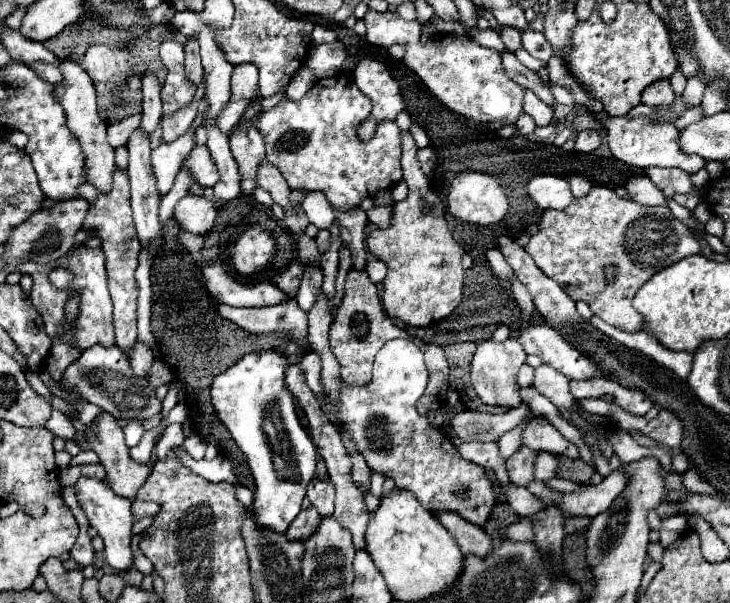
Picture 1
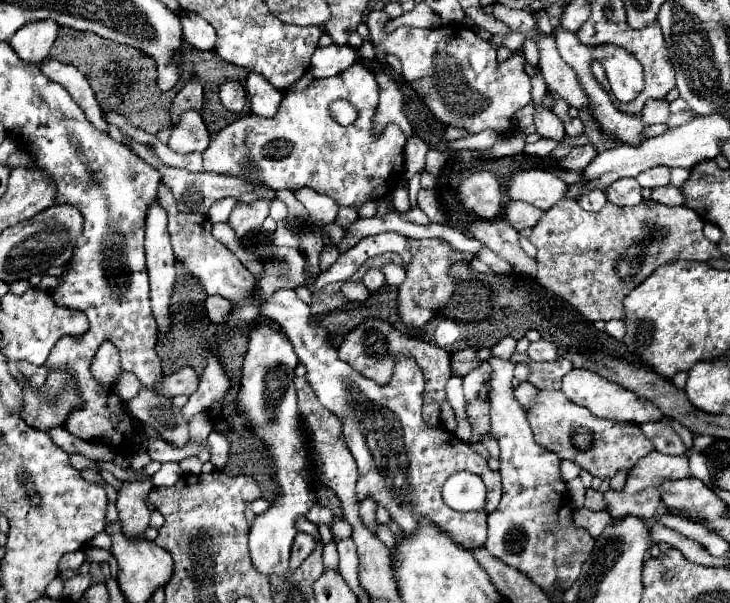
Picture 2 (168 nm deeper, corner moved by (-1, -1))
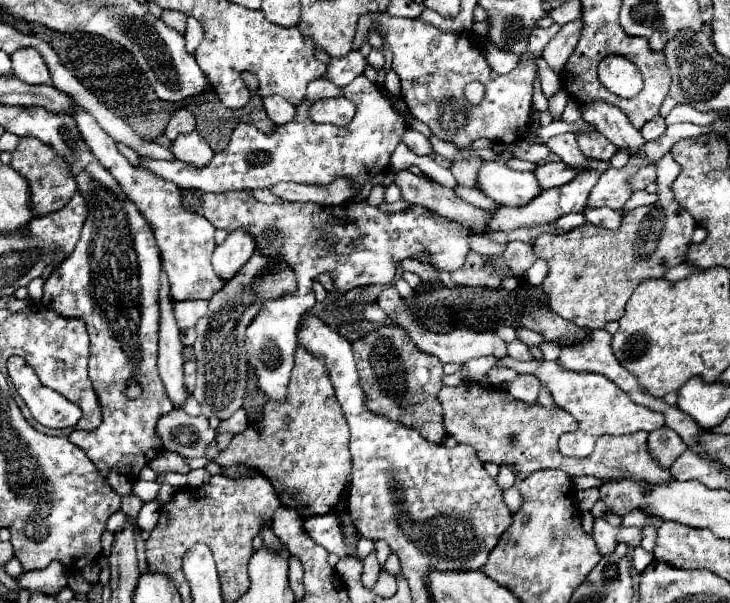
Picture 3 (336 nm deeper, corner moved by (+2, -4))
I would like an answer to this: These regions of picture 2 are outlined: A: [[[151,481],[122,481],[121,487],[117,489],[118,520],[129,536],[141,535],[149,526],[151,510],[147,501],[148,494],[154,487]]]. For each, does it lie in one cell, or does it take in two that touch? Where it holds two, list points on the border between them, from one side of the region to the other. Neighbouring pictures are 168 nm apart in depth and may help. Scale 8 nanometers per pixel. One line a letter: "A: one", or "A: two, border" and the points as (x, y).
A: one

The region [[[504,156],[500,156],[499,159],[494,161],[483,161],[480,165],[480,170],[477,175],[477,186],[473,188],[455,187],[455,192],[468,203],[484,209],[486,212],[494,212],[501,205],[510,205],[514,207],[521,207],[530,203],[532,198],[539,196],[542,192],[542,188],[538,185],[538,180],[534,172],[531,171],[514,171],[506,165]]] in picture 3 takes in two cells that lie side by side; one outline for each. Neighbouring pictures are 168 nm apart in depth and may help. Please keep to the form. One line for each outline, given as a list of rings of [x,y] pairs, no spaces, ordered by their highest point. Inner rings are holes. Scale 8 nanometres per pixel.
[[[500,156],[494,161],[482,160],[477,175],[477,188],[484,193],[485,197],[489,197],[497,204],[521,207],[521,205],[530,203],[532,198],[539,196],[543,189],[538,185],[534,172],[514,171],[506,165],[506,160],[504,156]]]
[[[474,186],[473,188],[455,187],[455,192],[468,203],[474,205],[474,207],[479,207],[484,209],[486,212],[494,212],[498,208],[499,204],[495,203],[489,197],[485,197],[484,193]]]

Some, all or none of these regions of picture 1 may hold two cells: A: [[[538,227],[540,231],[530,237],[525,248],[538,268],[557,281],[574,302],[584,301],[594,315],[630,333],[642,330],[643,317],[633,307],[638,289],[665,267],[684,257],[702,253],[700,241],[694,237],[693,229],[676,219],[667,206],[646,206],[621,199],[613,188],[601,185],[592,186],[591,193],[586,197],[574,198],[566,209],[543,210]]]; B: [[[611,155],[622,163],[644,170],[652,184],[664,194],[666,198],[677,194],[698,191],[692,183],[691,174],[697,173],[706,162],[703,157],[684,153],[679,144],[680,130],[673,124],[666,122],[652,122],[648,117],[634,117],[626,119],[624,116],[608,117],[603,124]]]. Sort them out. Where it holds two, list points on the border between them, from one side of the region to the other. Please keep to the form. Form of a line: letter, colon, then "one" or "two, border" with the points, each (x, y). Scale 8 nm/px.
A: one
B: two, border (642, 169), (650, 166), (677, 167), (690, 174)

